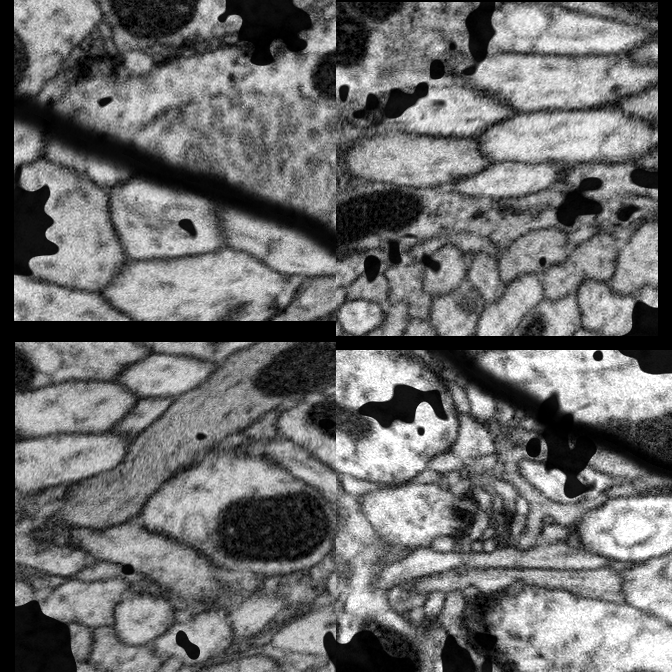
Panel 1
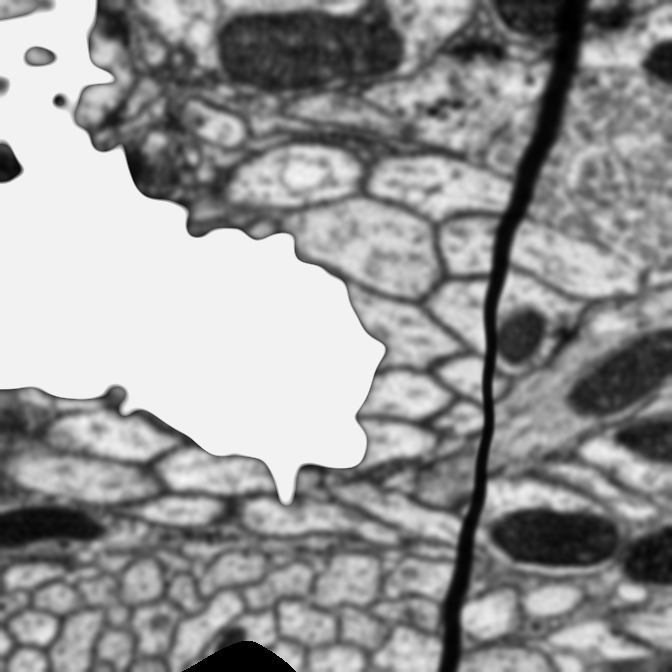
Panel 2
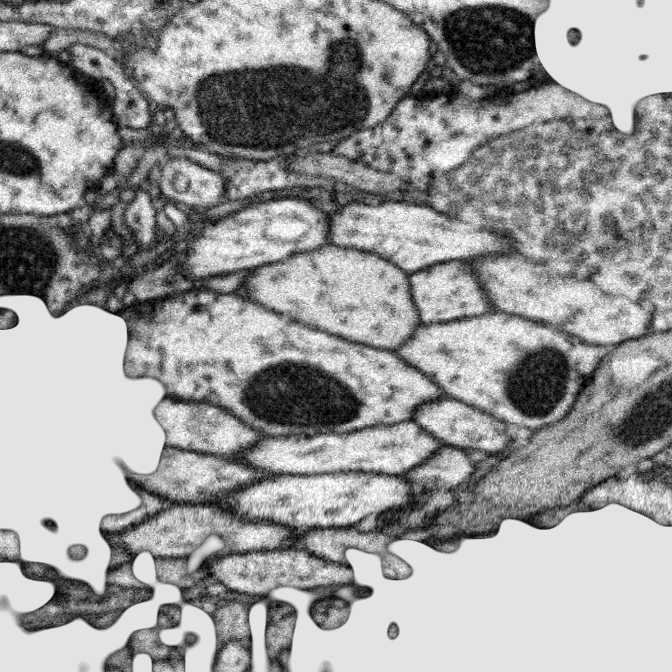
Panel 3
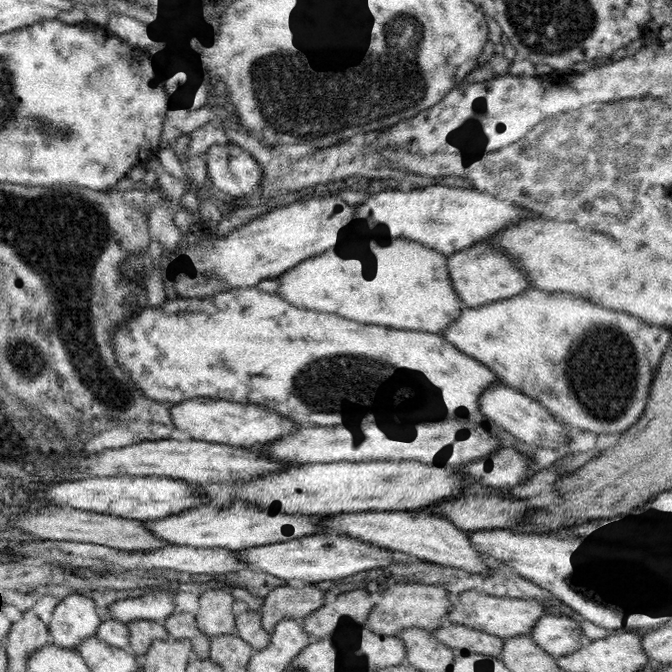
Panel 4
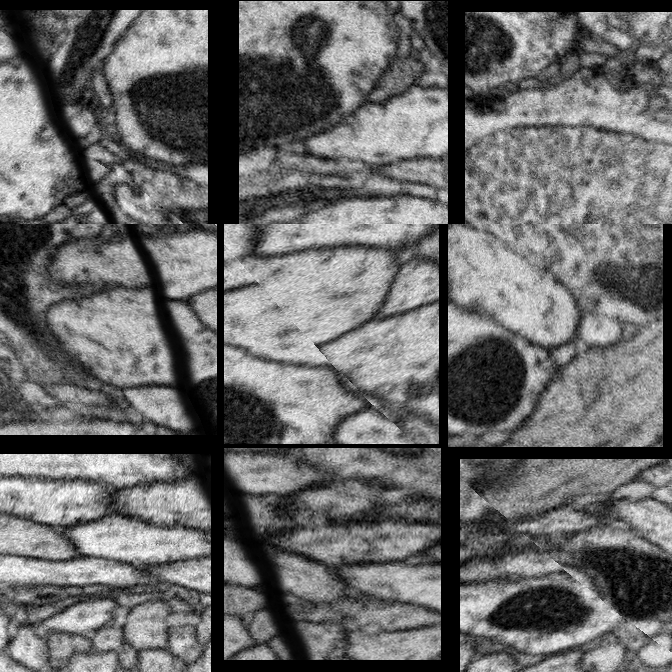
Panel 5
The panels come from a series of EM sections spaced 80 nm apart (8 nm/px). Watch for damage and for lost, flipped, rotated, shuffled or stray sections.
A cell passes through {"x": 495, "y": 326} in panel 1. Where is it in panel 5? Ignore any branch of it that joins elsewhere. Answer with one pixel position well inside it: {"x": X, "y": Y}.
{"x": 228, "y": 636}

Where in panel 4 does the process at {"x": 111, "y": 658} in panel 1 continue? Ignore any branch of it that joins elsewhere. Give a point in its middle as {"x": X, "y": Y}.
{"x": 527, "y": 661}

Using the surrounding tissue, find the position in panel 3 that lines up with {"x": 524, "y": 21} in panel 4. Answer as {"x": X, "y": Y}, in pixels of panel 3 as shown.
{"x": 463, "y": 39}

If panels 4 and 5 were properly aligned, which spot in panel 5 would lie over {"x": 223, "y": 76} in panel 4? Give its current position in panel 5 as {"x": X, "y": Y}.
{"x": 103, "y": 105}

